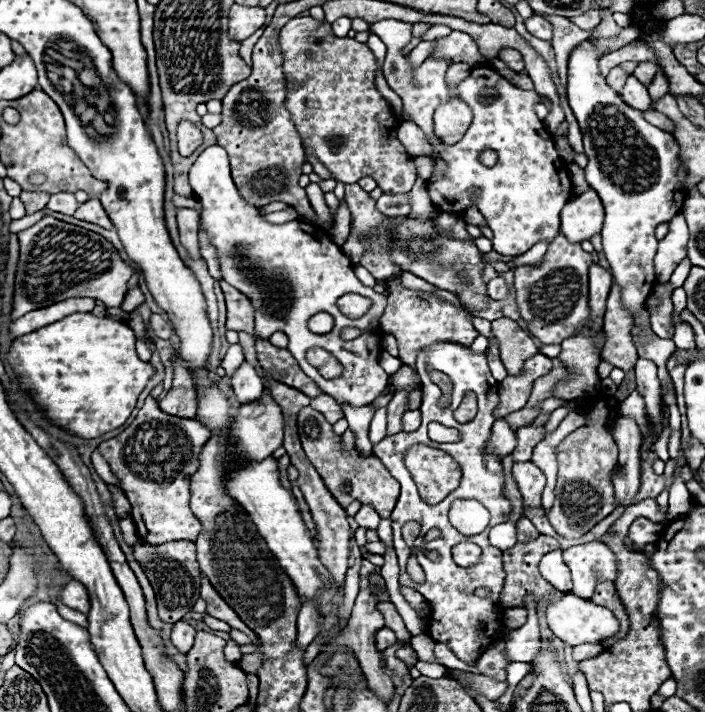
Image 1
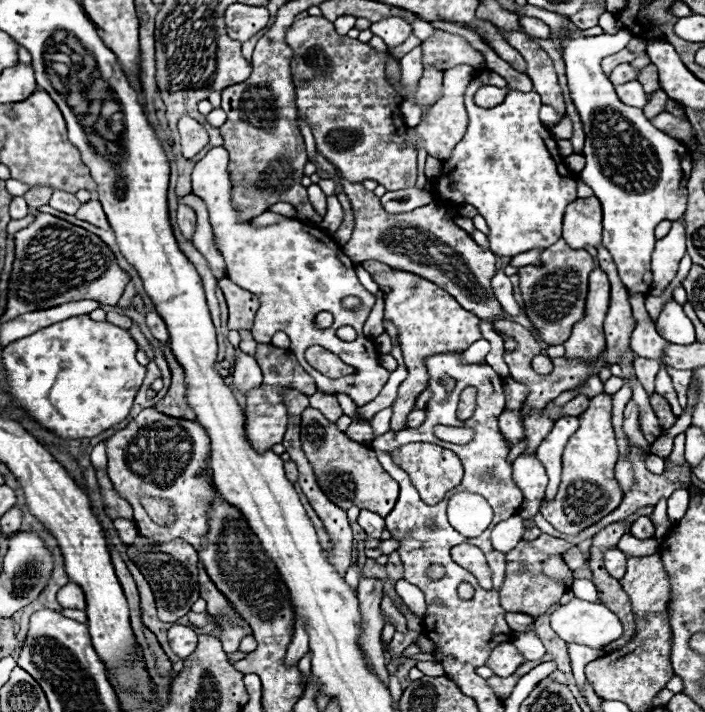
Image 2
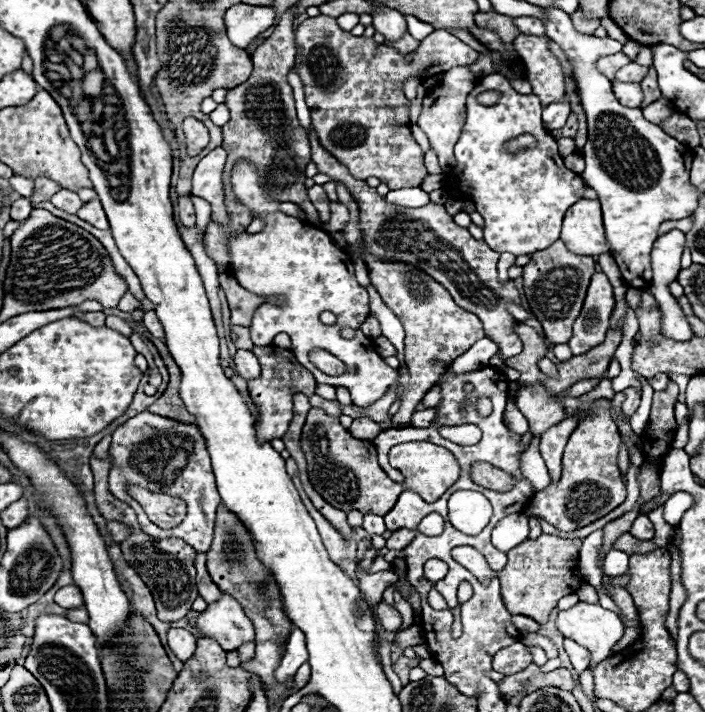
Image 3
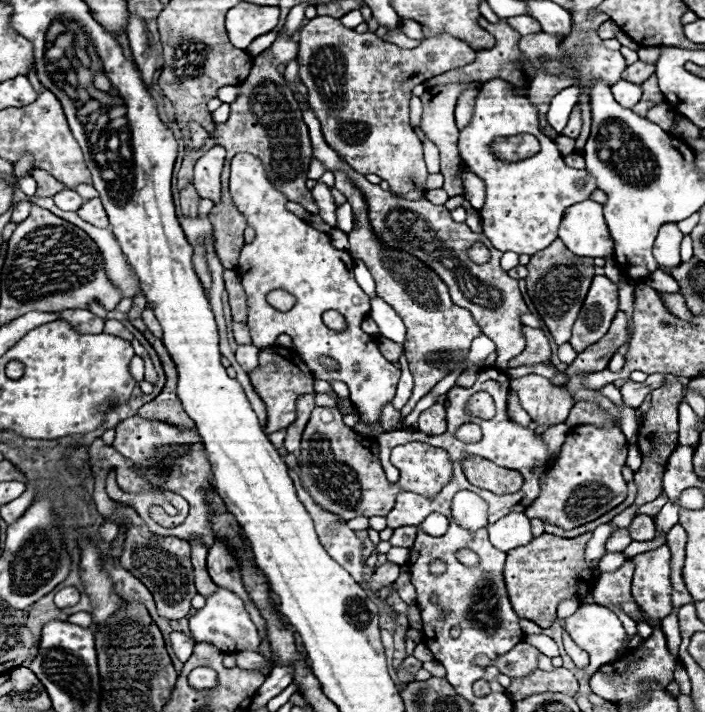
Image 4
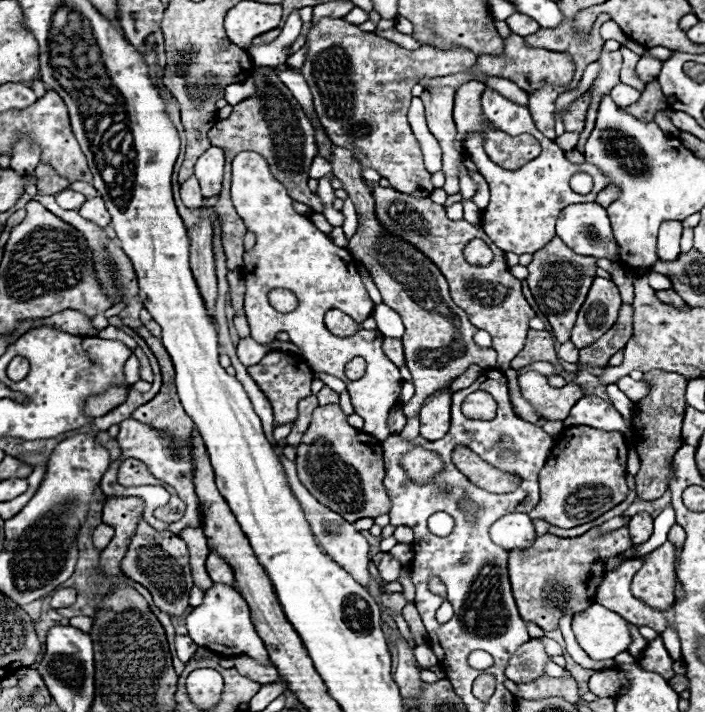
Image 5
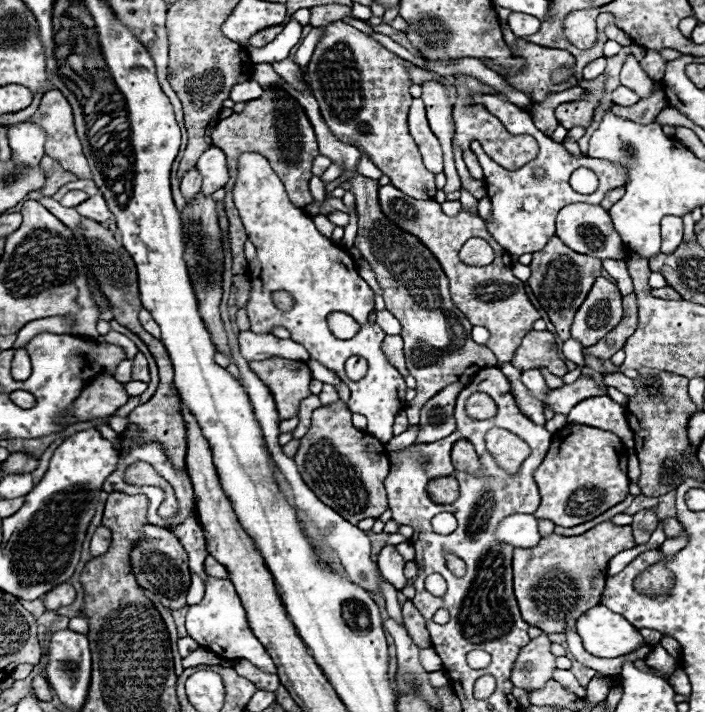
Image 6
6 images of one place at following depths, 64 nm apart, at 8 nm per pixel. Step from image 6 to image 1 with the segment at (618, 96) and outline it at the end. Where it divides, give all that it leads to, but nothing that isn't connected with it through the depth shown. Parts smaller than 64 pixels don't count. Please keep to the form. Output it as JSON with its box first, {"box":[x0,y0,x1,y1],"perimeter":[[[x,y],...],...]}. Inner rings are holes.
{"box":[620,76,652,110],"perimeter":[[[628,76],[628,80],[626,80],[620,96],[624,98],[624,102],[626,102],[628,106],[632,106],[632,108],[636,108],[636,110],[646,110],[646,108],[652,104],[646,86],[640,84],[634,76]]]}

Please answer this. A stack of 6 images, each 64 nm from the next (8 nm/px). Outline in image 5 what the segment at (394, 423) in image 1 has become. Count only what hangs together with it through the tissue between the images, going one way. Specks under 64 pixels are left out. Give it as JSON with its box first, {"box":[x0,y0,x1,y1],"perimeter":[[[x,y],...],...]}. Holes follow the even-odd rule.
{"box":[332,146,496,416],"perimeter":[[[332,146],[332,172],[342,182],[342,188],[348,192],[358,214],[358,228],[356,234],[350,238],[348,250],[366,266],[384,298],[384,304],[396,310],[406,326],[402,342],[406,366],[412,372],[416,392],[414,398],[402,406],[402,410],[406,416],[414,416],[424,398],[464,374],[470,364],[494,368],[496,352],[480,350],[474,346],[472,336],[478,328],[470,322],[468,314],[450,300],[448,282],[444,280],[440,270],[428,258],[424,258],[422,252],[416,252],[416,248],[404,244],[402,240],[394,240],[378,226],[370,184],[362,178],[360,164],[356,164],[352,152]]]}

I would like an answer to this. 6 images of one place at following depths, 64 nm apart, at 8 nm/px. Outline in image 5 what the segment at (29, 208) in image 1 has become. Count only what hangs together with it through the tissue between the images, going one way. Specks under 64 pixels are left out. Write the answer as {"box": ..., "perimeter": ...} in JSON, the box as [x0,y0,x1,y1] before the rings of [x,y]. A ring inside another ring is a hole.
{"box":[34,162,68,196],"perimeter":[[[40,162],[34,170],[34,176],[38,180],[38,194],[44,194],[44,196],[54,196],[58,192],[62,192],[64,188],[68,188],[68,180],[56,176],[56,172],[52,172],[52,168],[48,168],[48,164]]]}

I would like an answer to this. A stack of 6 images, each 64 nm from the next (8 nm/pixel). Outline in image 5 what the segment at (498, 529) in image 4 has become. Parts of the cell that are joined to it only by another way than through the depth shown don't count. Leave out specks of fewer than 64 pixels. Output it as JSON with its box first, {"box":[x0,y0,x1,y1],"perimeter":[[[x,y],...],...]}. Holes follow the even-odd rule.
{"box":[490,512,536,550],"perimeter":[[[522,512],[506,514],[490,526],[490,538],[494,544],[506,550],[528,548],[528,544],[536,540],[532,518]]]}

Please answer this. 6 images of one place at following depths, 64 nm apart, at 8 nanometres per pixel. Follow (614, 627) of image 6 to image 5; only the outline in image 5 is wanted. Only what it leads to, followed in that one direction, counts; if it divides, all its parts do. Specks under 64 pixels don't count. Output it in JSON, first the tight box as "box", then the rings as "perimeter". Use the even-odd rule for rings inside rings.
{"box":[572,604,632,660],"perimeter":[[[600,604],[574,614],[572,632],[592,660],[612,660],[632,642],[626,620]]]}

